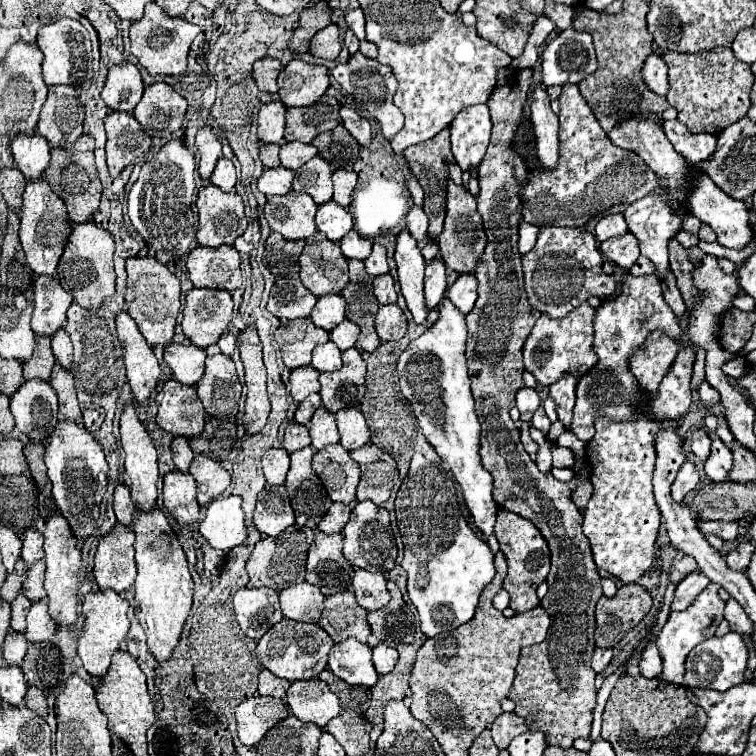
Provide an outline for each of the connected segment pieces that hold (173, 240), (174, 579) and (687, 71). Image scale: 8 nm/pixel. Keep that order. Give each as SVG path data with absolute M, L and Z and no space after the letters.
M172 139L168 141L158 155L154 155L150 161L142 165L138 181L132 185L128 193L128 217L136 233L144 239L150 251L154 251L154 257L162 265L174 267L180 259L188 257L192 239L194 239L194 215L192 215L192 195L194 195L194 153L186 149L184 139Z
M158 509L152 513L138 513L138 521L134 523L136 533L136 617L148 637L148 651L154 655L158 663L164 663L172 657L174 647L178 645L182 627L192 607L194 583L188 571L186 555L166 519L166 515Z
M722 47L722 49L716 49L716 51L704 51L704 53L694 53L694 55L686 55L686 53L678 53L678 51L666 51L666 53L662 53L662 55L664 55L664 61L666 61L666 65L668 65L668 73L670 73L670 91L668 91L666 99L668 99L668 103L678 111L678 121L684 123L692 133L714 133L714 135L718 135L718 133L720 133L722 129L726 129L730 123L736 123L738 119L742 119L742 117L746 115L746 111L748 111L748 107L750 107L750 91L752 91L752 85L754 85L754 75L752 75L748 63L740 63L740 61L732 55L732 49Z

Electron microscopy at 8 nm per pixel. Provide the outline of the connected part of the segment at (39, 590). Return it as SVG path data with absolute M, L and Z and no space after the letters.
M40 559L40 561L36 561L32 567L28 567L28 577L26 577L26 581L24 581L24 587L22 587L22 593L32 601L32 603L36 603L36 601L42 601L42 599L46 599L46 591L44 591L44 571L46 571L46 565L44 565L44 561Z

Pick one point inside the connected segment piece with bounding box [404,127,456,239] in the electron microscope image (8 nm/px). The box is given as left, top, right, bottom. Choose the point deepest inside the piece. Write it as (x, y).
(428, 161)

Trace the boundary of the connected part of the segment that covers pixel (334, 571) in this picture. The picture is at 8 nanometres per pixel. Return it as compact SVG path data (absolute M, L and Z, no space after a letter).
M316 531L316 539L308 551L306 581L318 585L324 595L334 595L352 587L354 565L342 555L344 535L326 535Z

